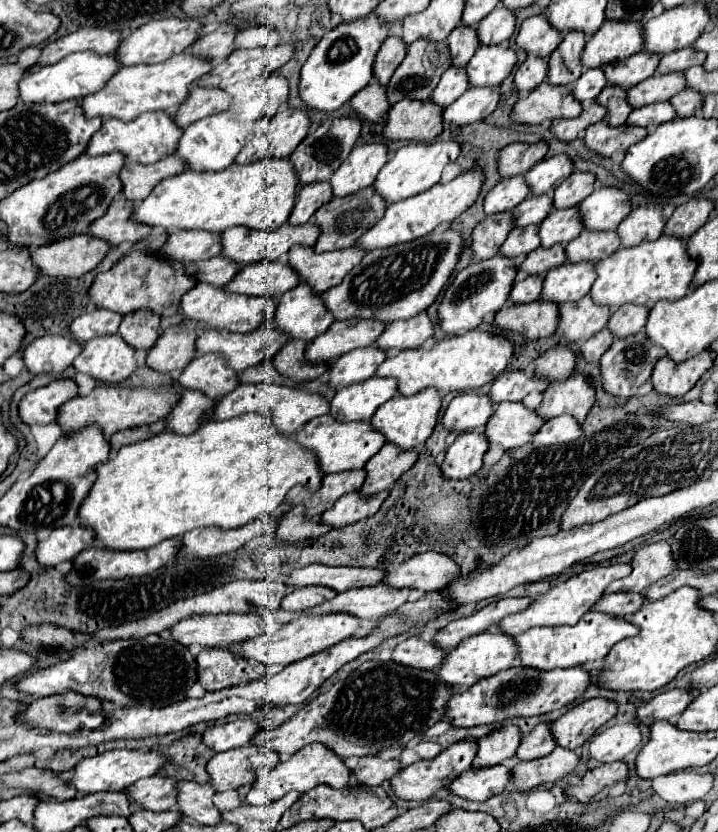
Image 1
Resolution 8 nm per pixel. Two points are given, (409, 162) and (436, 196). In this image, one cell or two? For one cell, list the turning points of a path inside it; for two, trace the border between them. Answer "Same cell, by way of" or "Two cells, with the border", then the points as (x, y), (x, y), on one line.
Two cells, with the border (388, 204), (408, 200), (409, 197), (424, 193), (433, 185), (439, 183)

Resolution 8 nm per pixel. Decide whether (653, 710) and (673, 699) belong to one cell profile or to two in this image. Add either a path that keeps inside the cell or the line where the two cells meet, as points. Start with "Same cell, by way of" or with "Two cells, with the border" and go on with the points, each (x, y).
Same cell, by way of (663, 700)

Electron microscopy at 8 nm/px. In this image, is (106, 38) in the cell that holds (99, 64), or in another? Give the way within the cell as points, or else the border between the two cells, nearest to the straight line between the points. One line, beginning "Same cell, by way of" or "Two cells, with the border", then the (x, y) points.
Two cells, with the border (31, 71), (38, 71), (45, 65), (57, 64), (63, 57), (68, 57), (71, 53), (90, 51), (100, 54), (115, 54)

